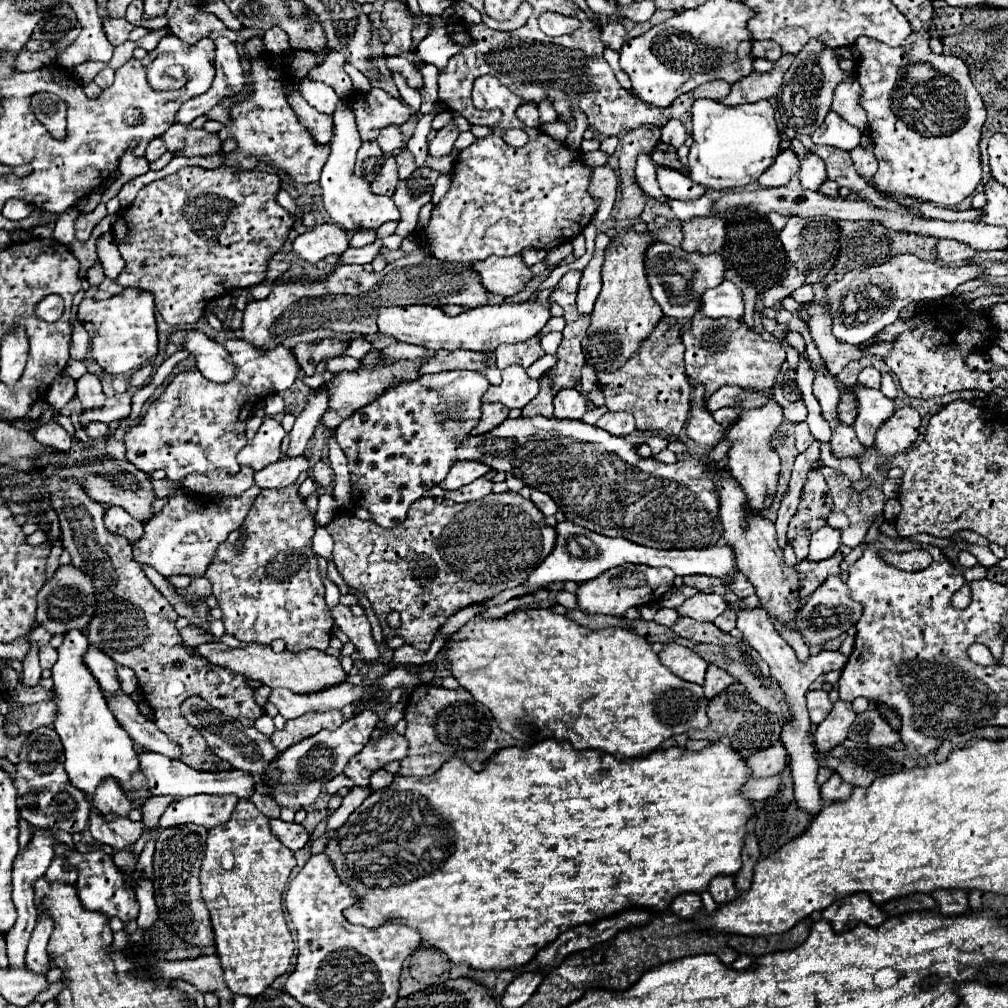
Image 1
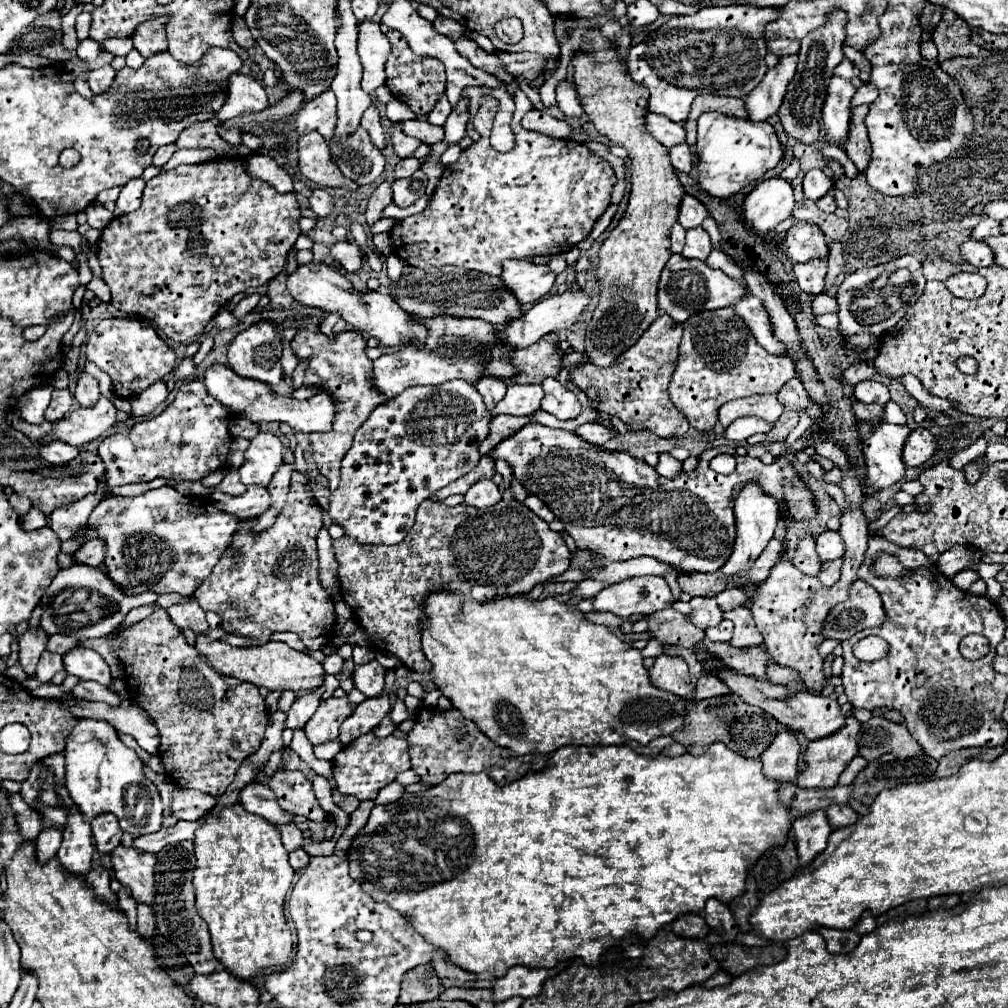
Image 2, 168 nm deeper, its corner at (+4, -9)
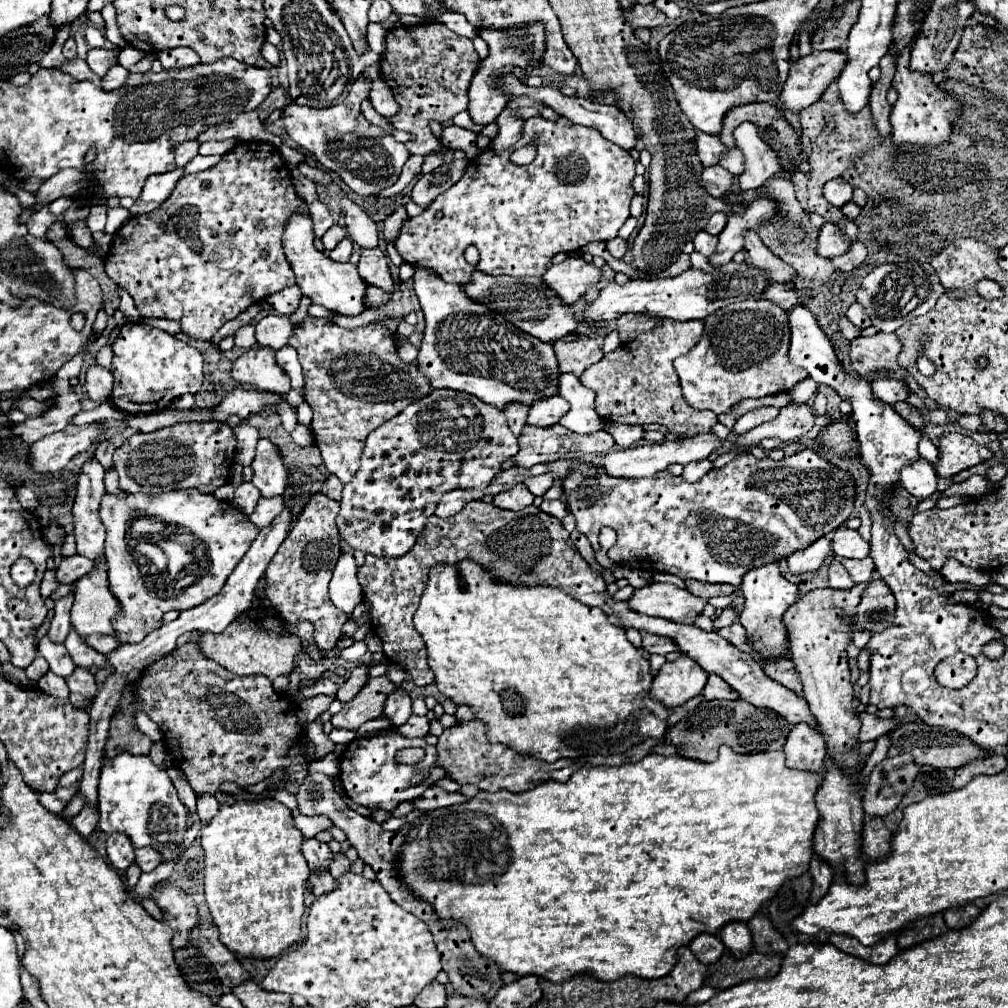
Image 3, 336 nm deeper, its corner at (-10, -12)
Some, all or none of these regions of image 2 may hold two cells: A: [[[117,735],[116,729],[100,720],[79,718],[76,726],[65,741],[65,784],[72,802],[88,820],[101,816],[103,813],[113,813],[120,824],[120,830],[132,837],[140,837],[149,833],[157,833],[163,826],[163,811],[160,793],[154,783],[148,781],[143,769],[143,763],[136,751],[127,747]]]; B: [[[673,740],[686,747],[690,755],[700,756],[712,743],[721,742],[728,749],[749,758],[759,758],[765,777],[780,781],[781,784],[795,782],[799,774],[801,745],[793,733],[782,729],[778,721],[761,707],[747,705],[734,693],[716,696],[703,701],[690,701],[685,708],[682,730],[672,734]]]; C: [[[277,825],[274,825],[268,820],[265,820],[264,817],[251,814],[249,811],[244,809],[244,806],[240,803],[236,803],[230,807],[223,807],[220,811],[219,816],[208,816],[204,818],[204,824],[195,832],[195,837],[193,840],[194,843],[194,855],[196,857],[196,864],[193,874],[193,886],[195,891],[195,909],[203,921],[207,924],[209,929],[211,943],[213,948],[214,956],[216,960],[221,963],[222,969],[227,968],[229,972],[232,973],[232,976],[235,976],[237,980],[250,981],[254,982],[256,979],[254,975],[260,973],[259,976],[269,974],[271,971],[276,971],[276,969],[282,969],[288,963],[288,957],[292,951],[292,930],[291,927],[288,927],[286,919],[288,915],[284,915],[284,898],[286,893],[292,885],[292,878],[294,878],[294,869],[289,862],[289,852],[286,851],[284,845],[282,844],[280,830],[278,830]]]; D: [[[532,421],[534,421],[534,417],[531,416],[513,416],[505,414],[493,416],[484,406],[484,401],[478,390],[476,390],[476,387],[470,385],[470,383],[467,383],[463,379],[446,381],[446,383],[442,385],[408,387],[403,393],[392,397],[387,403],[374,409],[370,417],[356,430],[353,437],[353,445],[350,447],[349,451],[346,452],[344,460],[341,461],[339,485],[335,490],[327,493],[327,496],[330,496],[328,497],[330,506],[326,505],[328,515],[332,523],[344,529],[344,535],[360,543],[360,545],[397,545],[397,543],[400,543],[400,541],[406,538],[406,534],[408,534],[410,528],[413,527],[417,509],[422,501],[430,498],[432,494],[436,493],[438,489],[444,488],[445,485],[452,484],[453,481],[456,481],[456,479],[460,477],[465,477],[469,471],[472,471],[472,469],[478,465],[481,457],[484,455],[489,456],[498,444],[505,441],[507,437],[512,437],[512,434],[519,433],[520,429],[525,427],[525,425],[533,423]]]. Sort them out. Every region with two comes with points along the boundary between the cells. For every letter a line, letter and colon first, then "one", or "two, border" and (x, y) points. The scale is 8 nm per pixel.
A: one
B: two, border (781, 728), (775, 734), (771, 743), (760, 754), (759, 758)
C: one
D: two, border (493, 416), (490, 421), (488, 434), (479, 445), (479, 451), (483, 455)

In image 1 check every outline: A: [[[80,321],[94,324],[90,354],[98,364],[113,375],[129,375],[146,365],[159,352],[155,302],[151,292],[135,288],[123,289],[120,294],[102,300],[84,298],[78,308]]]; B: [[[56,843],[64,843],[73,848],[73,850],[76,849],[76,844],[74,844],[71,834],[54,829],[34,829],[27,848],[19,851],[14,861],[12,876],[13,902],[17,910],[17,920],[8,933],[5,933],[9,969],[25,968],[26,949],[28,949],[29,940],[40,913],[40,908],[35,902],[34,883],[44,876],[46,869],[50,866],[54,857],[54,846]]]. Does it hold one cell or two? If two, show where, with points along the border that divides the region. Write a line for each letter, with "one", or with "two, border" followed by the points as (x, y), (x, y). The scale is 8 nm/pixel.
A: one
B: one

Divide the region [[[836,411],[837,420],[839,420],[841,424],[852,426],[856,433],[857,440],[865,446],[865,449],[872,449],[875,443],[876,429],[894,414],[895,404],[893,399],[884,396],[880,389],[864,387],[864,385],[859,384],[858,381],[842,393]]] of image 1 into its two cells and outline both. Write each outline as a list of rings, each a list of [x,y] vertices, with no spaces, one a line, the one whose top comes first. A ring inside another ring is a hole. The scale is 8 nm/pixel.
[[[859,381],[849,387],[856,401],[856,416],[853,424],[857,440],[866,448],[873,448],[876,429],[895,412],[893,399],[882,394],[880,389],[864,387]]]
[[[847,388],[842,393],[841,400],[839,400],[839,404],[837,404],[837,420],[840,421],[841,424],[851,426],[854,422],[856,416],[856,401],[854,401],[854,395],[852,391]]]

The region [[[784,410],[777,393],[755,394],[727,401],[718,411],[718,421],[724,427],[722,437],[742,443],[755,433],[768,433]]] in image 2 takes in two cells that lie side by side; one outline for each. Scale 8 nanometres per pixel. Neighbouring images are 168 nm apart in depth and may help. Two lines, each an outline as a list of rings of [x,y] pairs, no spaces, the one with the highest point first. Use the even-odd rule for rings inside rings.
[[[777,393],[755,394],[727,401],[727,403],[721,405],[718,411],[718,421],[722,423],[724,428],[728,427],[732,421],[747,416],[775,422],[780,419],[784,410],[784,405],[779,401]]]
[[[740,417],[740,419],[732,421],[728,427],[724,428],[722,437],[726,437],[734,443],[742,443],[755,433],[768,433],[772,427],[774,427],[774,422],[768,422],[762,418]]]

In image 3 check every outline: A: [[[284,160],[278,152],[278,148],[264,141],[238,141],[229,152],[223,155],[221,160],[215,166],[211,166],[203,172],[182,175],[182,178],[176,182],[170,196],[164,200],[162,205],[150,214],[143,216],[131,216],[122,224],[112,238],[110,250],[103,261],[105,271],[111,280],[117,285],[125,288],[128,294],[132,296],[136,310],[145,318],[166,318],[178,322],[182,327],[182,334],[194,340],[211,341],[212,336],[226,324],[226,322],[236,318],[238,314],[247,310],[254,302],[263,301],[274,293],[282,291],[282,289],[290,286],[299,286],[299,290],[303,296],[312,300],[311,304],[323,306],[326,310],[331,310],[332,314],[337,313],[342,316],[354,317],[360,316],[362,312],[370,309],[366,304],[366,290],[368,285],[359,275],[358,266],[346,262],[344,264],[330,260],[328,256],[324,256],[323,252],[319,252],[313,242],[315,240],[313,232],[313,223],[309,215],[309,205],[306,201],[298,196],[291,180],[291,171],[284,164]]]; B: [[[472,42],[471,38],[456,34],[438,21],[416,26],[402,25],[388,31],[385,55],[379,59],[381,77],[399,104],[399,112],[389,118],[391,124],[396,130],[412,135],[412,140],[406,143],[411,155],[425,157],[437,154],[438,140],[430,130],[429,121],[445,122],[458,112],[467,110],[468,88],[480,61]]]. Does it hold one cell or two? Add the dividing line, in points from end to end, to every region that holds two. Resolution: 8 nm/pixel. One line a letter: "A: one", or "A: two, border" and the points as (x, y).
A: two, border (308, 213), (293, 215), (285, 223), (282, 235), (284, 253), (295, 276), (296, 284)
B: one

